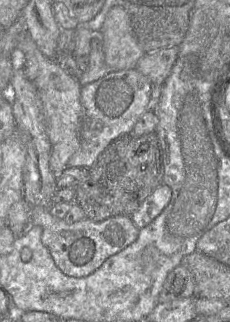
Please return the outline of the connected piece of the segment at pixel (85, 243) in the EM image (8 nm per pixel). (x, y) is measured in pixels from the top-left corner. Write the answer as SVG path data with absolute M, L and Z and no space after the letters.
M43 206L31 207L32 224L42 227L41 241L48 249L55 265L62 273L71 277L86 277L96 271L110 256L122 251L136 241L140 229L130 216L120 215L109 217L101 222L89 219L67 223L50 214Z

